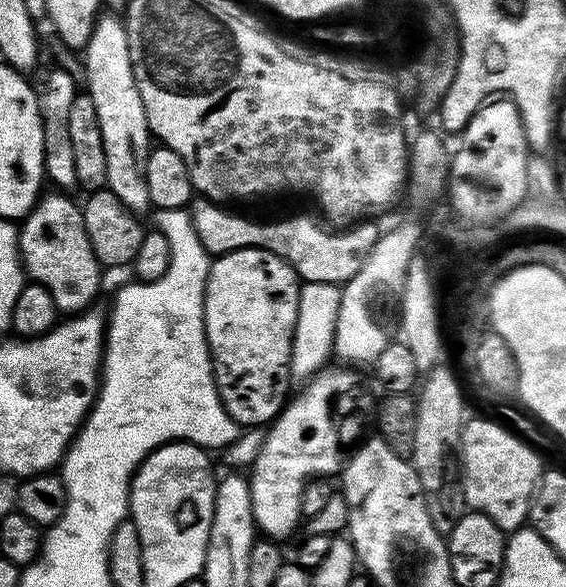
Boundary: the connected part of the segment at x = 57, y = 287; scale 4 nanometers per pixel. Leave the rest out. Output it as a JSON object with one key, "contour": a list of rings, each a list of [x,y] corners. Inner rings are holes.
{"contour":[[[53,193],[57,195],[42,194],[32,211],[25,216],[19,227],[19,250],[23,270],[30,280],[47,289],[55,301],[58,312],[80,313],[90,306],[89,303],[97,295],[101,287],[101,273],[103,267],[98,263],[95,253],[92,251],[92,243],[84,227],[82,208],[69,200],[70,196],[65,193]]]}

